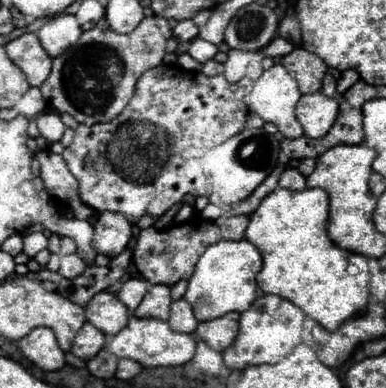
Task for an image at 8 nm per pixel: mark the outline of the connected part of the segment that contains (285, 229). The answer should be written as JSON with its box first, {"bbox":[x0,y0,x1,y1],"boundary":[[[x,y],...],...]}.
{"bbox":[245,187,369,331],"boundary":[[[277,187],[249,217],[245,239],[251,241],[263,257],[263,269],[257,275],[259,289],[289,299],[327,331],[335,331],[343,321],[367,309],[369,269],[367,257],[333,245],[327,235],[327,217],[327,191],[291,191]]]}

